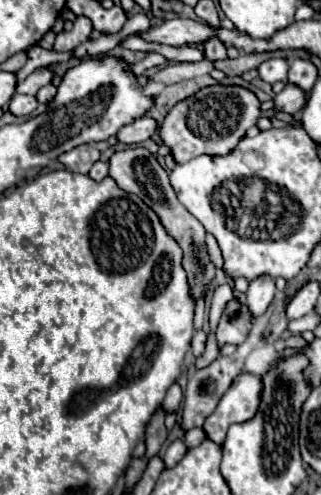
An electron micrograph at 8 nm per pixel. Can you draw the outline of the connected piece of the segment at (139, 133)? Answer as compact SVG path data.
M139 118L127 126L123 126L117 132L117 140L121 144L141 144L147 138L151 138L151 134L157 130L157 122L153 118Z

